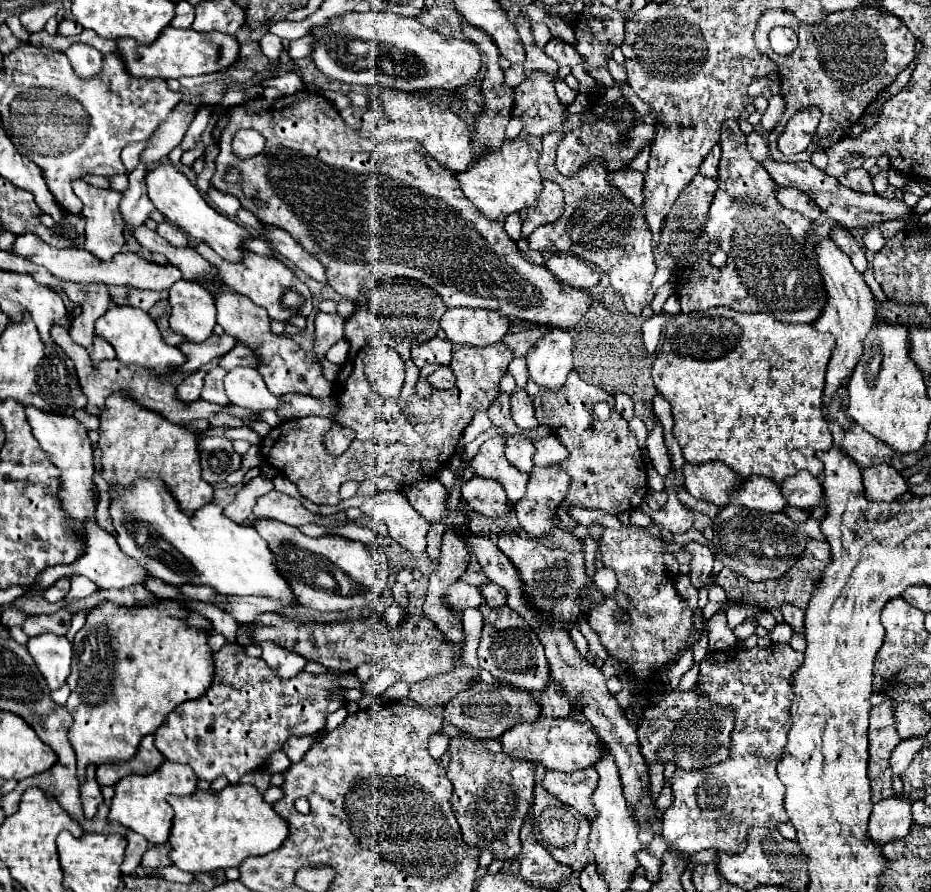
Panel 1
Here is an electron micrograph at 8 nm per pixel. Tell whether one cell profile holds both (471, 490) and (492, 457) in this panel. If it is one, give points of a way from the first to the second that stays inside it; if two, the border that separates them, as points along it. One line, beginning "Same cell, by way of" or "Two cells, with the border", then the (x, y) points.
Two cells, with the border (476, 476), (490, 478), (500, 483), (500, 485), (504, 487), (504, 491), (506, 491), (508, 501), (511, 504), (513, 504)

